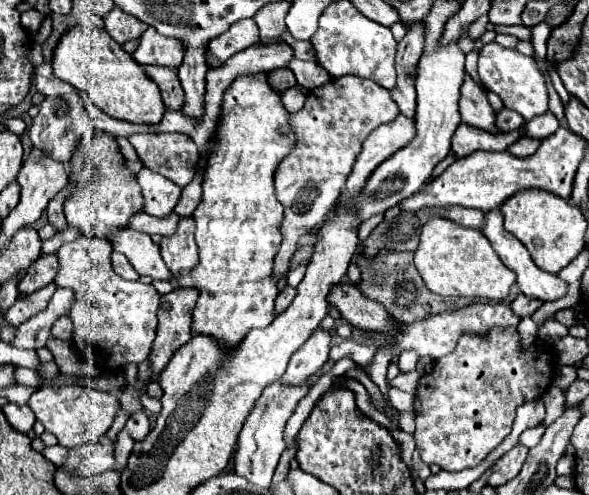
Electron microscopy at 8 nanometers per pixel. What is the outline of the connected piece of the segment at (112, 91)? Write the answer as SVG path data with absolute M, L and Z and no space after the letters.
M72 25L58 41L52 55L54 75L72 87L86 93L96 107L116 119L130 123L158 123L164 113L158 85L146 75L144 65L134 61L132 53L124 51L106 29Z

